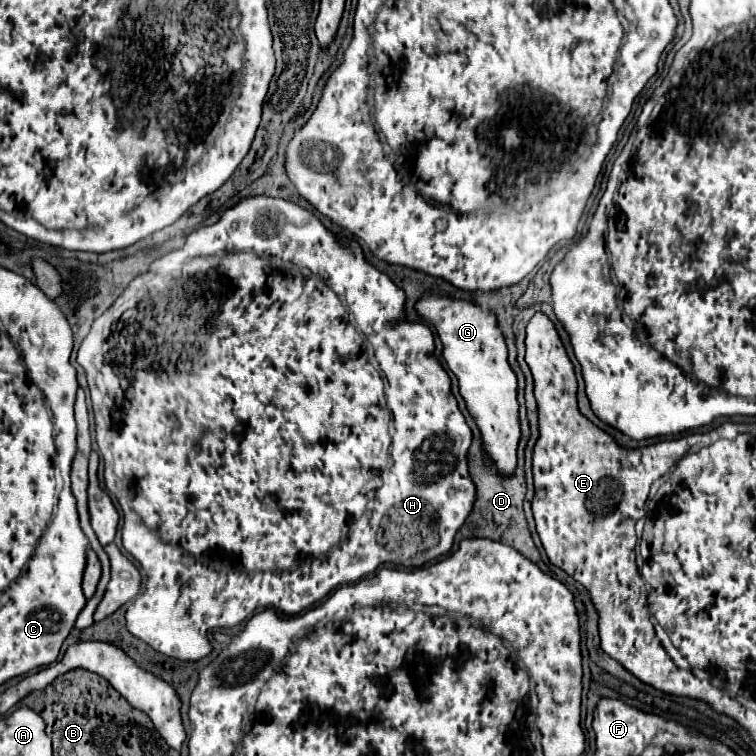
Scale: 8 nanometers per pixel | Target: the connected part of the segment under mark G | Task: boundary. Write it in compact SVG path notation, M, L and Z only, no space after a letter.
M425 291L419 297L415 311L439 333L443 343L441 355L459 381L459 393L481 431L487 459L497 467L501 477L511 477L517 469L517 445L521 439L517 375L507 361L507 343L495 313L485 313L483 307L471 301L453 299L433 291Z

